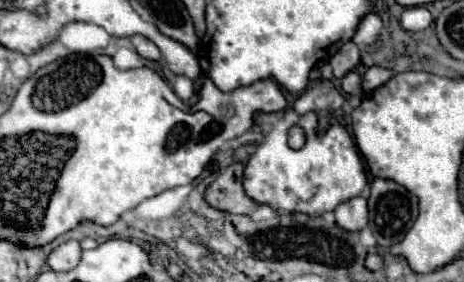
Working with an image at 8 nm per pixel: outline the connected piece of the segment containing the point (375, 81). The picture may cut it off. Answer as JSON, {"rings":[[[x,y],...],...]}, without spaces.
{"rings":[[[370,67],[364,73],[364,91],[374,91],[378,87],[382,87],[388,79],[392,77],[392,71],[382,69],[382,67]]]}

